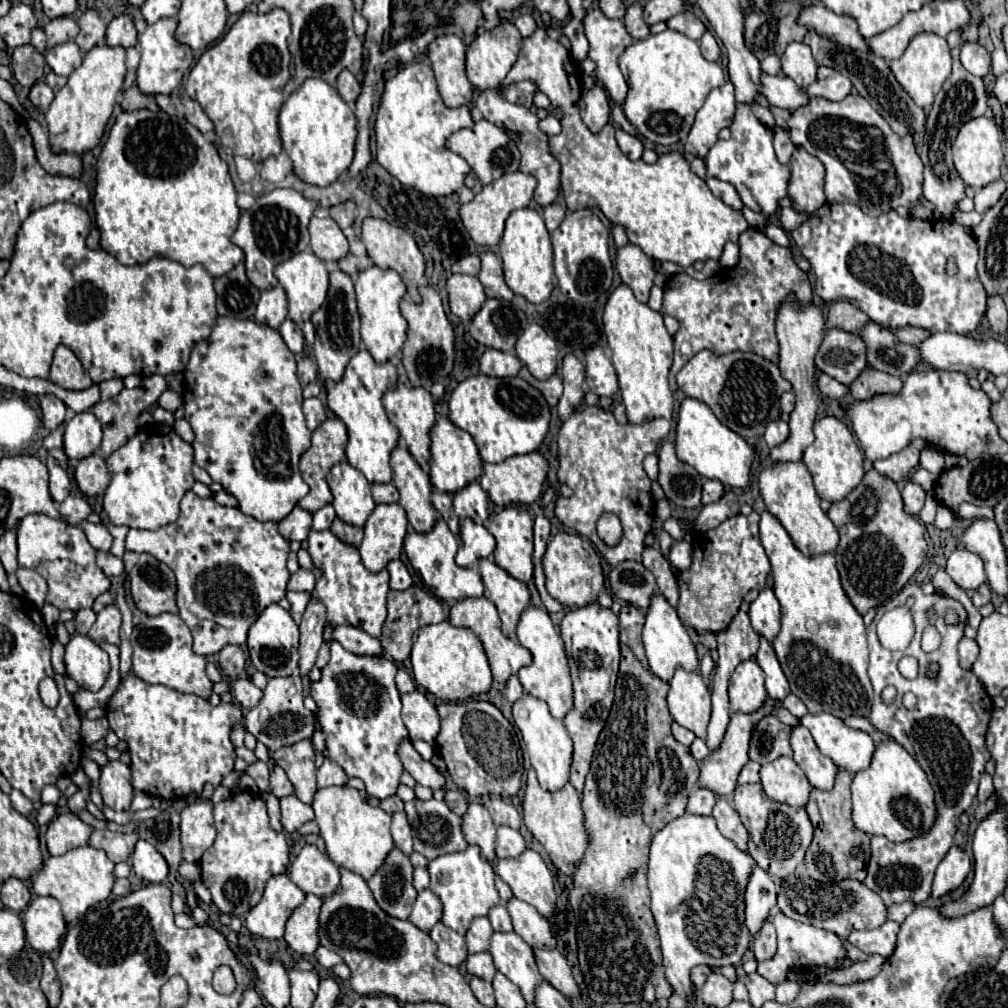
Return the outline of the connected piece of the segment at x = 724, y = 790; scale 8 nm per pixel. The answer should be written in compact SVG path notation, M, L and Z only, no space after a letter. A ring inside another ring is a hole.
M767 700L765 706L753 714L733 714L731 716L731 722L725 730L725 736L719 744L717 750L713 750L707 758L703 758L699 762L699 780L697 780L697 786L699 788L707 788L711 790L713 794L717 796L729 796L733 792L733 788L737 786L737 776L741 772L741 768L749 762L749 732L753 730L753 720L757 720L757 716L765 716L765 712L775 712L775 702L773 700Z

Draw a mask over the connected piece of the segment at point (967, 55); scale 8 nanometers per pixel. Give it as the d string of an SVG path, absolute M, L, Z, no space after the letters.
M965 42L961 46L961 64L975 76L991 72L991 54L979 42Z

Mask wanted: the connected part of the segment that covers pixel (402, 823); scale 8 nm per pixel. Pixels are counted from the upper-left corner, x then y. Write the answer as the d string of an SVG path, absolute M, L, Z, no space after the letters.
M395 812L393 814L393 824L391 824L391 836L395 846L405 852L407 856L413 852L413 842L411 842L411 828L405 818L405 812Z

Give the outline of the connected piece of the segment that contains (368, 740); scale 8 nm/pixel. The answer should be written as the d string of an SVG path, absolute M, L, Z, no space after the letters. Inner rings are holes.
M331 642L331 660L321 670L321 680L311 682L311 698L319 706L319 722L323 732L327 734L327 750L325 754L333 758L349 776L357 776L365 782L367 794L385 800L397 792L399 778L403 772L403 764L397 756L397 744L407 738L405 726L401 724L401 696L395 686L397 666L385 656L357 656L347 652L339 642Z

